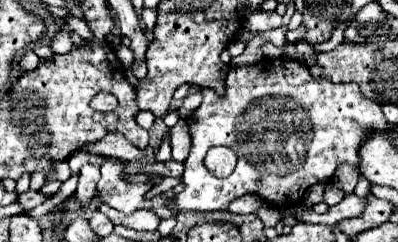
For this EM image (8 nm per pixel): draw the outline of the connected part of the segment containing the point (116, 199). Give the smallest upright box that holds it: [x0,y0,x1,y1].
[97,158,154,214]

